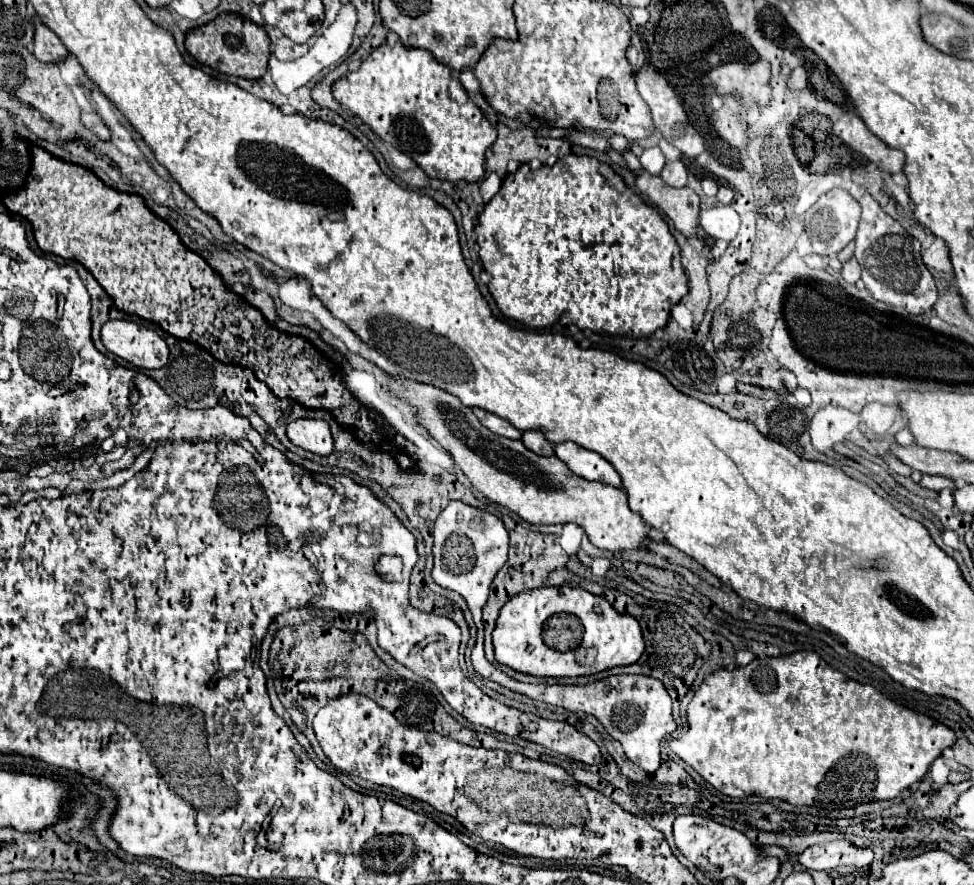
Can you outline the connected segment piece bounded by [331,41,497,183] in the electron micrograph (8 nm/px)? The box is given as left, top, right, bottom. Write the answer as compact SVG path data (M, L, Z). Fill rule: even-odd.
M397 41L395 47L383 43L369 53L369 59L365 59L357 71L349 71L341 79L337 79L331 91L341 105L345 105L353 115L361 117L363 123L367 123L385 143L409 155L421 169L425 169L429 177L447 181L465 179L473 183L485 175L485 151L497 139L497 129L469 99L467 91L463 89L459 79L451 75L449 67L437 63L429 51L409 49L401 41Z

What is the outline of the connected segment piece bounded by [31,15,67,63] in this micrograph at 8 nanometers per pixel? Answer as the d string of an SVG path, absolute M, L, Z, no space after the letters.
M35 15L31 19L33 19L33 27L35 27L33 55L37 59L41 59L43 63L63 61L67 57L67 49L61 43L61 39L57 39L57 35L53 35L53 31L49 31L49 27L43 27L43 23Z

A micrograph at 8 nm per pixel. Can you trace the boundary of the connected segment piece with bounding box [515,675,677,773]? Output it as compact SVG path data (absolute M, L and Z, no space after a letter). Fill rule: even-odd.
M613 675L589 685L559 685L559 683L529 685L517 681L515 691L523 695L531 695L531 699L537 701L557 703L561 707L585 711L597 717L599 721L603 721L609 735L623 745L627 759L637 763L645 773L655 773L659 769L661 739L677 729L677 723L671 715L669 693L665 691L661 681L645 675Z

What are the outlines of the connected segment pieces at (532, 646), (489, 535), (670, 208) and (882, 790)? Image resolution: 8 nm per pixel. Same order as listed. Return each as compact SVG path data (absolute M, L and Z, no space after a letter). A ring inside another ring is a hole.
M541 587L519 593L505 603L493 631L493 647L495 659L515 671L537 677L579 677L635 663L645 651L645 641L637 619L615 611L605 597L597 597L579 587ZM561 612L577 615L585 627L581 647L567 653L545 647L541 639L543 623Z
M451 501L435 521L435 581L445 589L463 595L489 595L497 571L505 565L509 551L509 533L499 517L481 511L463 501Z
M647 171L637 175L637 189L673 221L679 233L687 239L703 239L703 229L699 225L699 195L693 189L671 189L657 175Z
M797 651L791 655L781 657L761 657L751 661L745 667L735 669L717 669L709 673L703 683L697 687L689 707L687 707L687 721L689 731L681 735L681 739L671 741L669 747L673 753L677 753L685 763L689 763L707 783L711 783L715 789L729 797L741 797L743 795L761 795L765 799L783 799L793 805L811 805L821 809L841 809L841 807L855 807L861 803L869 803L873 799L893 799L903 789L911 787L915 781L921 781L925 773L929 771L931 763L941 755L945 747L951 747L955 743L955 733L947 725L935 721L933 717L915 713L913 709L895 703L893 699L879 693L873 685L857 683L849 677L845 677L841 671L827 665L815 651Z

